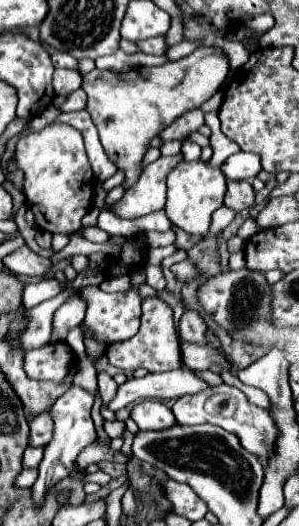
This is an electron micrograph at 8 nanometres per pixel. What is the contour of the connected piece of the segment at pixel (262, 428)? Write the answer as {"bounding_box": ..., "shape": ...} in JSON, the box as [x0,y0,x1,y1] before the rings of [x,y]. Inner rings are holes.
{"bounding_box":[173,384,279,466],"shape":[[[221,384],[221,386],[211,386],[207,388],[207,392],[201,392],[201,394],[195,394],[195,396],[183,396],[179,398],[175,404],[173,404],[173,414],[175,414],[175,420],[177,424],[185,424],[185,426],[195,426],[195,424],[215,424],[215,426],[221,426],[223,430],[235,434],[239,438],[239,444],[255,454],[261,464],[265,466],[265,462],[271,460],[271,456],[275,454],[275,446],[277,446],[277,438],[279,438],[279,428],[275,426],[273,418],[253,406],[245,394],[233,386],[227,386],[227,384]]]}

